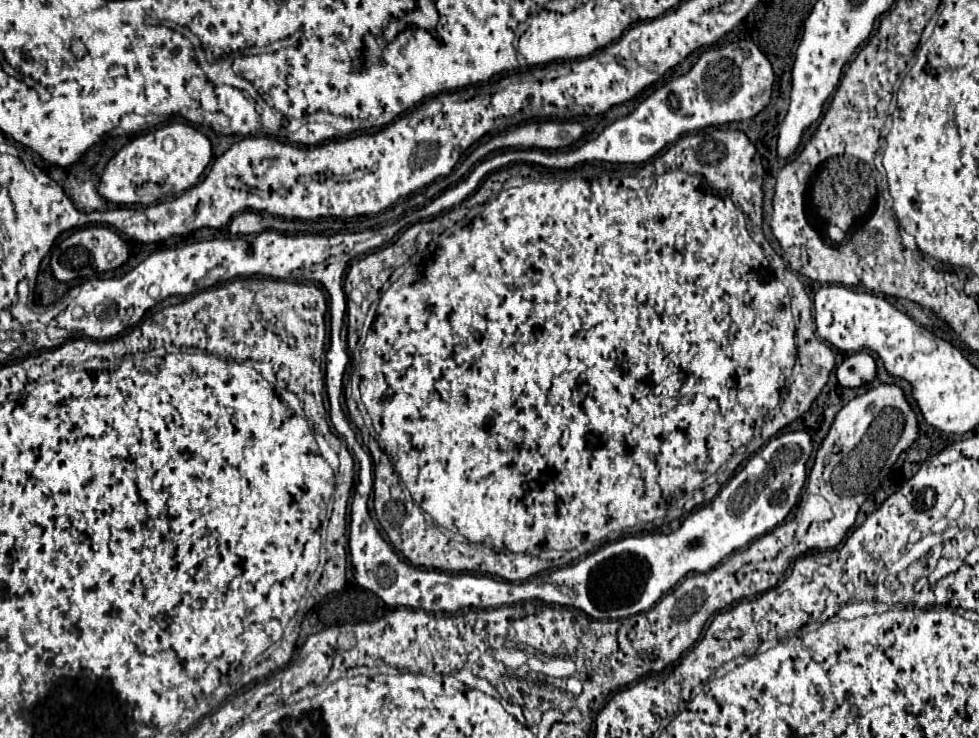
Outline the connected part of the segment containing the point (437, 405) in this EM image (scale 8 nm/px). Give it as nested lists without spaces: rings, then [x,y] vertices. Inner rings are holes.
[[[711,127],[711,129],[701,129],[701,131],[697,131],[697,133],[689,133],[689,135],[683,135],[683,137],[681,137],[681,139],[679,139],[679,141],[677,141],[677,143],[673,143],[673,145],[671,145],[671,147],[669,147],[669,149],[667,149],[667,151],[665,151],[665,153],[664,153],[664,154],[663,154],[663,155],[661,155],[661,156],[659,156],[659,157],[657,157],[657,158],[656,158],[656,159],[655,159],[655,160],[654,160],[654,161],[652,161],[652,162],[650,162],[650,163],[646,163],[646,164],[644,164],[644,165],[643,165],[643,166],[642,166],[642,167],[641,167],[641,168],[640,168],[640,169],[638,169],[638,170],[637,170],[637,171],[636,171],[636,172],[635,172],[635,174],[633,174],[633,175],[631,175],[631,177],[599,177],[599,179],[593,179],[593,181],[589,181],[589,179],[585,179],[585,177],[573,177],[573,179],[563,179],[563,181],[549,181],[549,183],[541,183],[541,181],[527,181],[527,183],[523,183],[523,185],[517,185],[517,187],[509,187],[509,185],[507,185],[507,181],[509,181],[509,179],[511,179],[511,175],[517,175],[517,169],[515,169],[515,167],[513,167],[513,169],[503,169],[503,171],[497,171],[497,173],[495,173],[495,175],[491,175],[491,177],[489,177],[489,179],[487,179],[487,181],[485,181],[485,183],[483,183],[483,185],[481,185],[481,189],[479,189],[479,191],[477,191],[477,193],[475,193],[475,195],[471,195],[471,197],[469,197],[469,199],[465,199],[465,201],[463,201],[463,203],[461,203],[461,205],[459,205],[459,207],[455,207],[455,209],[451,209],[451,211],[447,211],[447,213],[445,213],[445,215],[441,215],[441,217],[437,217],[437,219],[431,219],[431,221],[430,221],[430,220],[427,220],[427,221],[419,221],[419,222],[417,222],[417,223],[415,223],[415,225],[411,225],[411,227],[407,227],[407,228],[406,228],[406,229],[405,229],[405,230],[404,230],[404,232],[403,232],[403,233],[402,233],[402,234],[401,234],[401,235],[400,235],[400,237],[399,237],[399,239],[398,239],[398,240],[397,240],[397,241],[396,241],[396,242],[395,242],[395,243],[393,243],[393,244],[391,244],[391,245],[387,245],[387,247],[383,247],[383,249],[379,249],[379,251],[375,251],[375,253],[369,253],[369,255],[365,255],[365,257],[363,257],[363,259],[359,259],[359,261],[353,261],[353,263],[351,263],[351,267],[349,267],[349,271],[347,271],[347,275],[345,275],[345,283],[343,283],[343,289],[345,289],[345,295],[347,295],[347,345],[348,345],[348,349],[349,349],[349,350],[350,350],[350,351],[353,351],[353,350],[354,350],[354,349],[355,349],[355,348],[356,348],[356,346],[357,346],[357,343],[358,343],[358,345],[360,345],[360,346],[361,346],[361,345],[362,345],[362,343],[363,343],[363,342],[364,342],[364,340],[365,340],[365,343],[363,343],[363,349],[361,349],[361,354],[360,354],[360,355],[361,355],[361,362],[360,362],[360,365],[359,365],[359,367],[357,367],[357,369],[355,369],[355,370],[354,370],[354,372],[353,372],[353,373],[352,373],[352,376],[351,376],[351,378],[350,378],[350,382],[349,382],[349,383],[350,383],[350,384],[348,384],[348,385],[347,385],[347,386],[346,386],[346,388],[345,388],[345,390],[344,390],[344,396],[345,396],[345,399],[346,399],[346,404],[347,404],[347,408],[348,408],[348,409],[347,409],[347,410],[348,410],[348,415],[349,415],[349,419],[350,419],[350,420],[351,420],[351,421],[352,421],[352,422],[354,422],[354,423],[355,423],[355,424],[356,424],[356,425],[357,425],[357,426],[358,426],[358,428],[360,428],[360,427],[361,427],[361,426],[362,426],[362,417],[361,417],[361,415],[360,415],[360,413],[361,413],[361,414],[369,414],[369,417],[371,417],[371,418],[369,418],[369,419],[368,419],[368,420],[367,420],[367,421],[366,421],[366,422],[367,422],[367,424],[366,424],[366,425],[364,425],[364,426],[363,426],[363,427],[362,427],[362,429],[361,429],[361,433],[362,433],[362,436],[363,436],[363,443],[364,443],[364,445],[366,445],[366,446],[367,446],[367,449],[368,449],[368,451],[369,451],[369,453],[370,453],[370,455],[371,455],[371,457],[372,457],[372,460],[373,460],[373,479],[375,479],[375,485],[373,485],[373,491],[375,491],[375,515],[377,515],[377,517],[376,517],[376,519],[377,519],[377,522],[378,522],[378,521],[379,521],[379,523],[378,523],[378,525],[377,525],[377,524],[376,524],[376,523],[375,523],[375,525],[376,525],[376,527],[377,527],[377,529],[378,529],[378,531],[379,531],[379,532],[380,532],[380,534],[381,534],[381,535],[382,535],[382,536],[383,536],[383,537],[384,537],[384,538],[385,538],[385,539],[386,539],[386,540],[387,540],[387,541],[388,541],[388,543],[389,543],[389,544],[390,544],[390,545],[391,545],[391,546],[392,546],[392,548],[393,548],[393,551],[395,551],[395,553],[397,553],[397,556],[398,556],[398,557],[399,557],[399,559],[401,559],[401,561],[405,561],[405,563],[409,563],[409,565],[413,565],[413,567],[419,567],[419,568],[423,568],[423,567],[427,567],[427,568],[426,568],[426,569],[429,569],[429,567],[431,567],[431,568],[430,568],[430,569],[436,569],[436,570],[441,570],[441,571],[453,571],[453,573],[491,573],[491,575],[497,575],[497,577],[503,577],[503,579],[507,579],[507,581],[525,581],[525,579],[527,579],[527,577],[533,577],[533,575],[537,575],[537,573],[541,573],[541,571],[545,571],[545,569],[553,569],[553,567],[563,567],[563,565],[567,565],[567,564],[569,564],[569,563],[571,563],[571,562],[572,562],[572,561],[574,561],[574,560],[576,560],[576,559],[579,559],[579,558],[580,558],[580,556],[585,556],[585,555],[587,555],[587,554],[588,554],[588,553],[590,553],[590,552],[591,552],[591,551],[594,551],[594,550],[596,550],[596,549],[597,549],[597,545],[596,545],[596,544],[595,544],[595,543],[597,543],[597,541],[598,541],[598,549],[599,549],[599,548],[600,548],[600,547],[601,547],[601,546],[602,546],[602,545],[603,545],[603,544],[604,544],[604,541],[605,541],[605,537],[607,537],[607,535],[609,535],[609,533],[614,533],[614,541],[616,541],[616,540],[619,540],[619,539],[620,539],[620,538],[621,538],[621,539],[622,539],[622,538],[623,538],[623,537],[625,537],[625,536],[626,536],[626,535],[628,535],[628,534],[629,534],[629,535],[631,535],[631,529],[630,529],[630,528],[627,528],[627,527],[633,527],[633,525],[641,525],[641,523],[644,523],[644,524],[648,524],[648,523],[659,523],[659,522],[660,522],[660,521],[664,521],[664,522],[665,522],[665,523],[667,523],[667,522],[670,522],[670,521],[673,521],[673,519],[679,519],[679,517],[681,517],[681,515],[685,515],[685,513],[689,513],[689,511],[691,511],[691,509],[693,509],[693,507],[697,507],[697,505],[701,505],[701,503],[707,503],[707,504],[704,504],[704,505],[702,505],[702,506],[701,506],[701,507],[705,507],[705,505],[709,505],[709,501],[711,501],[711,499],[713,499],[713,497],[715,497],[715,495],[717,495],[717,493],[719,493],[719,489],[721,489],[721,487],[723,487],[723,483],[725,483],[725,481],[727,481],[727,479],[729,479],[729,477],[731,477],[731,475],[733,475],[733,471],[735,471],[735,469],[737,469],[737,467],[739,467],[739,463],[743,463],[743,461],[745,461],[745,459],[749,459],[749,457],[751,457],[751,455],[753,455],[753,453],[755,453],[755,451],[757,451],[757,453],[755,453],[755,455],[753,455],[753,457],[751,457],[751,459],[749,459],[749,461],[747,461],[747,465],[745,465],[745,467],[743,467],[743,469],[741,469],[741,471],[739,471],[739,473],[737,473],[737,475],[735,475],[735,477],[733,477],[733,479],[731,479],[731,481],[729,481],[729,483],[727,483],[727,485],[729,485],[729,555],[731,555],[731,553],[733,553],[733,551],[737,551],[737,549],[743,549],[743,547],[745,547],[745,545],[749,545],[749,543],[751,543],[751,541],[753,541],[753,539],[757,539],[757,537],[761,537],[761,535],[765,535],[765,533],[769,533],[769,531],[771,531],[771,529],[775,529],[775,527],[777,527],[777,525],[779,525],[779,523],[781,523],[781,521],[783,521],[783,519],[785,519],[785,517],[787,517],[787,515],[789,515],[789,511],[791,511],[791,509],[793,509],[793,505],[795,505],[795,503],[797,503],[797,499],[799,499],[799,493],[801,493],[801,489],[803,489],[803,485],[805,485],[805,479],[807,479],[807,469],[805,469],[805,463],[807,463],[807,459],[809,459],[809,457],[811,457],[811,451],[813,451],[813,449],[811,449],[811,437],[809,437],[809,435],[807,435],[807,433],[805,433],[805,431],[795,431],[795,433],[781,433],[781,435],[777,435],[777,433],[779,433],[779,429],[783,429],[783,427],[785,427],[785,425],[789,425],[789,423],[791,423],[791,421],[795,421],[795,419],[797,419],[797,417],[799,417],[799,415],[803,415],[803,413],[805,413],[805,411],[807,411],[807,409],[809,409],[809,407],[811,407],[811,403],[813,403],[813,401],[815,401],[815,399],[817,399],[817,395],[819,395],[819,393],[821,393],[821,389],[823,389],[823,387],[825,387],[825,383],[827,383],[827,377],[829,377],[829,373],[831,373],[831,369],[833,369],[833,367],[835,367],[835,355],[833,355],[833,351],[831,351],[831,349],[829,349],[829,347],[827,347],[827,345],[825,345],[825,343],[823,343],[823,341],[821,341],[821,339],[817,339],[817,337],[815,337],[815,320],[814,320],[814,317],[813,317],[813,311],[812,311],[812,309],[810,309],[810,308],[811,308],[811,305],[812,305],[812,303],[811,303],[811,302],[810,302],[810,298],[809,298],[809,296],[808,296],[808,294],[807,294],[807,292],[806,292],[806,291],[805,291],[805,288],[804,288],[804,285],[803,285],[803,283],[802,283],[802,282],[801,282],[801,281],[800,281],[800,280],[799,280],[799,278],[798,278],[798,277],[796,277],[796,276],[795,276],[795,277],[794,277],[794,276],[793,276],[793,278],[792,278],[792,279],[788,279],[788,280],[789,280],[789,281],[785,281],[785,283],[784,283],[784,281],[779,281],[779,279],[777,279],[777,277],[775,277],[775,275],[773,275],[773,273],[771,273],[771,269],[769,269],[769,263],[767,263],[767,259],[765,259],[765,255],[763,255],[763,251],[761,251],[761,247],[759,247],[759,245],[755,245],[755,243],[753,243],[753,239],[751,239],[751,235],[749,235],[749,231],[747,231],[747,227],[745,227],[745,215],[755,215],[755,219],[761,219],[761,207],[763,207],[763,191],[761,191],[761,185],[763,185],[763,175],[765,175],[765,171],[763,171],[763,165],[762,165],[762,161],[761,161],[761,157],[760,157],[760,155],[757,155],[757,149],[755,149],[755,145],[753,145],[753,143],[751,143],[751,141],[749,141],[749,139],[747,139],[747,135],[745,135],[745,133],[743,133],[743,131],[737,131],[737,129],[715,129],[715,131],[713,131],[713,127]],[[363,319],[365,319],[365,322],[370,322],[370,323],[372,323],[372,322],[373,322],[373,325],[371,325],[371,331],[369,331],[369,333],[367,333],[367,331],[366,331],[366,332],[364,332],[364,334],[362,334],[362,335],[361,335],[361,336],[360,336],[360,340],[359,340],[359,342],[358,342],[358,339],[359,339],[359,333],[360,333],[360,331],[361,331],[361,329],[363,329]]]

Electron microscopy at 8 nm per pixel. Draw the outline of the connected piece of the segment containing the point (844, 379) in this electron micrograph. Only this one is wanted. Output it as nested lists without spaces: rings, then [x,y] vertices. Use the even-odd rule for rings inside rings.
[[[867,351],[853,353],[837,367],[837,381],[841,387],[859,387],[875,379],[875,359]]]

